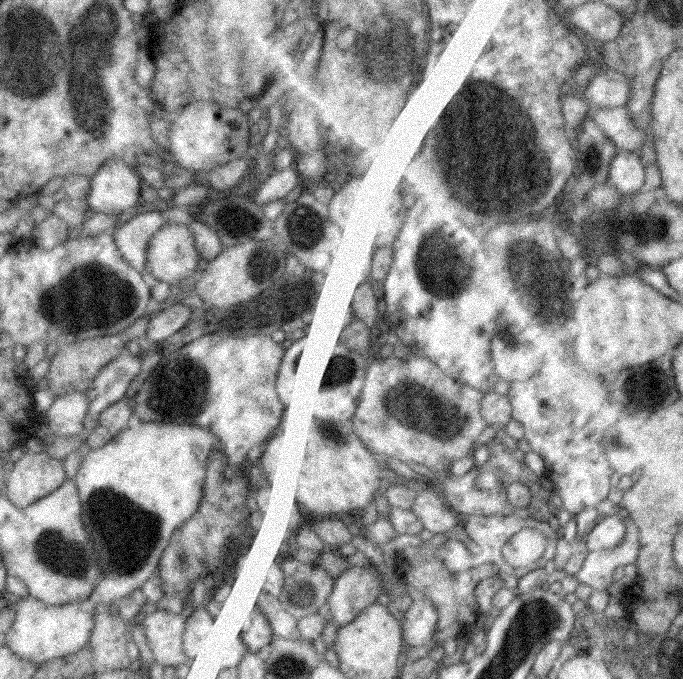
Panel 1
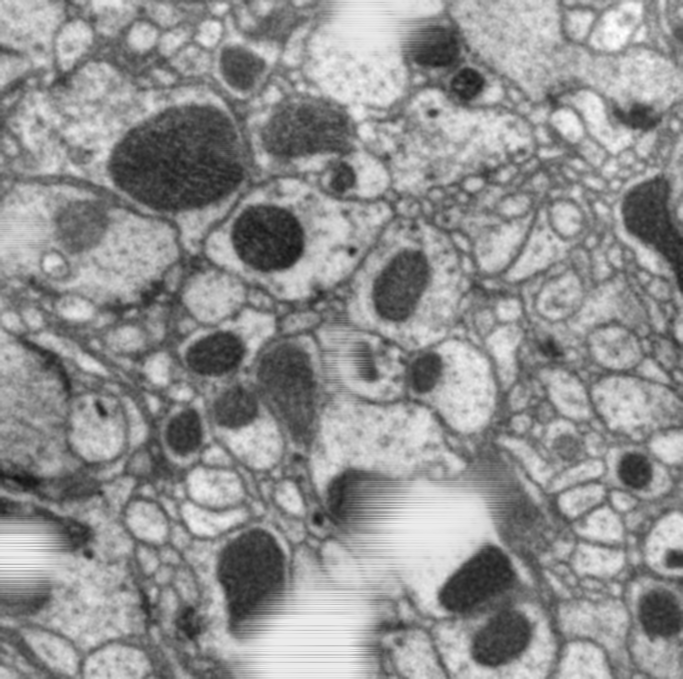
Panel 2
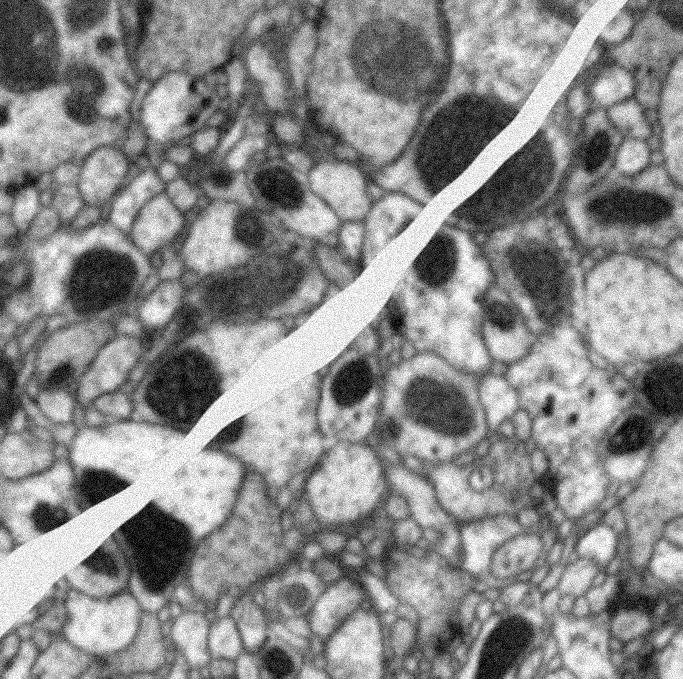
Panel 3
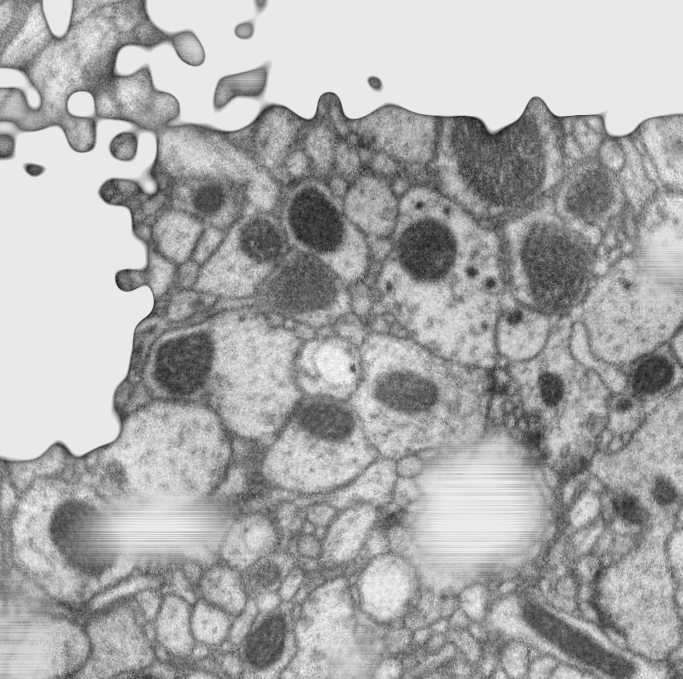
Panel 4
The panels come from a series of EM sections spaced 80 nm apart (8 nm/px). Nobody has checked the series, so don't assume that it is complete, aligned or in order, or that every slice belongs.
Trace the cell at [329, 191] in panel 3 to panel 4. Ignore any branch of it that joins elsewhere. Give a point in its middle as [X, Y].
[371, 202]

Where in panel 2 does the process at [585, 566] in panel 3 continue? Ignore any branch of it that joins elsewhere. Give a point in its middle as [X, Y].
[615, 137]

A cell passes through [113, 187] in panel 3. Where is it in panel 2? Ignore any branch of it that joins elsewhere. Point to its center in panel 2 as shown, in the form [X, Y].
[148, 519]

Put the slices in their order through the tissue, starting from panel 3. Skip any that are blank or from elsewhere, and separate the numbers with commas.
3, 1, 2, 4

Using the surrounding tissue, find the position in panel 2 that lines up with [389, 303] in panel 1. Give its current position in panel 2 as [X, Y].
[301, 299]

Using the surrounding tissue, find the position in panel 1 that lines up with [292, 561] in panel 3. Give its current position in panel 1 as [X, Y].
[291, 555]

